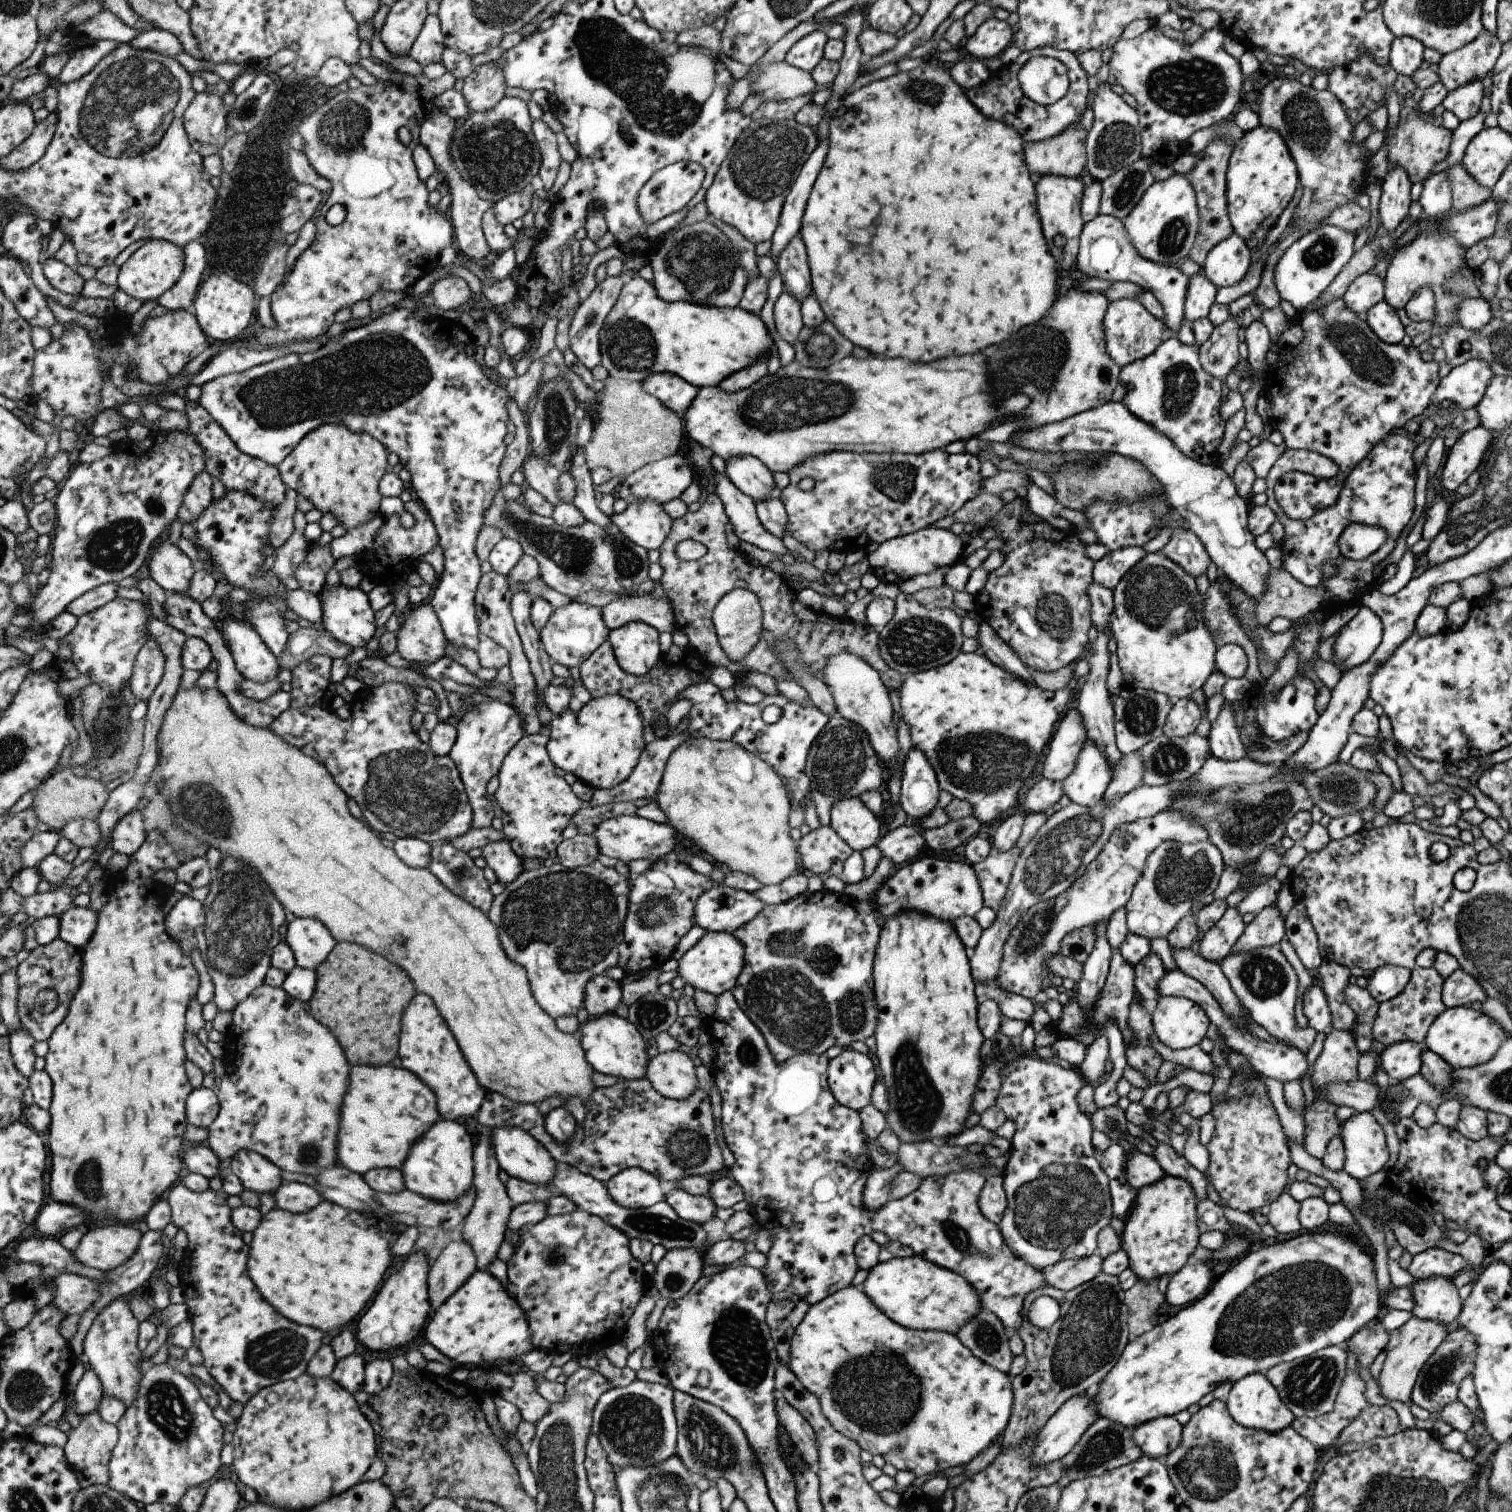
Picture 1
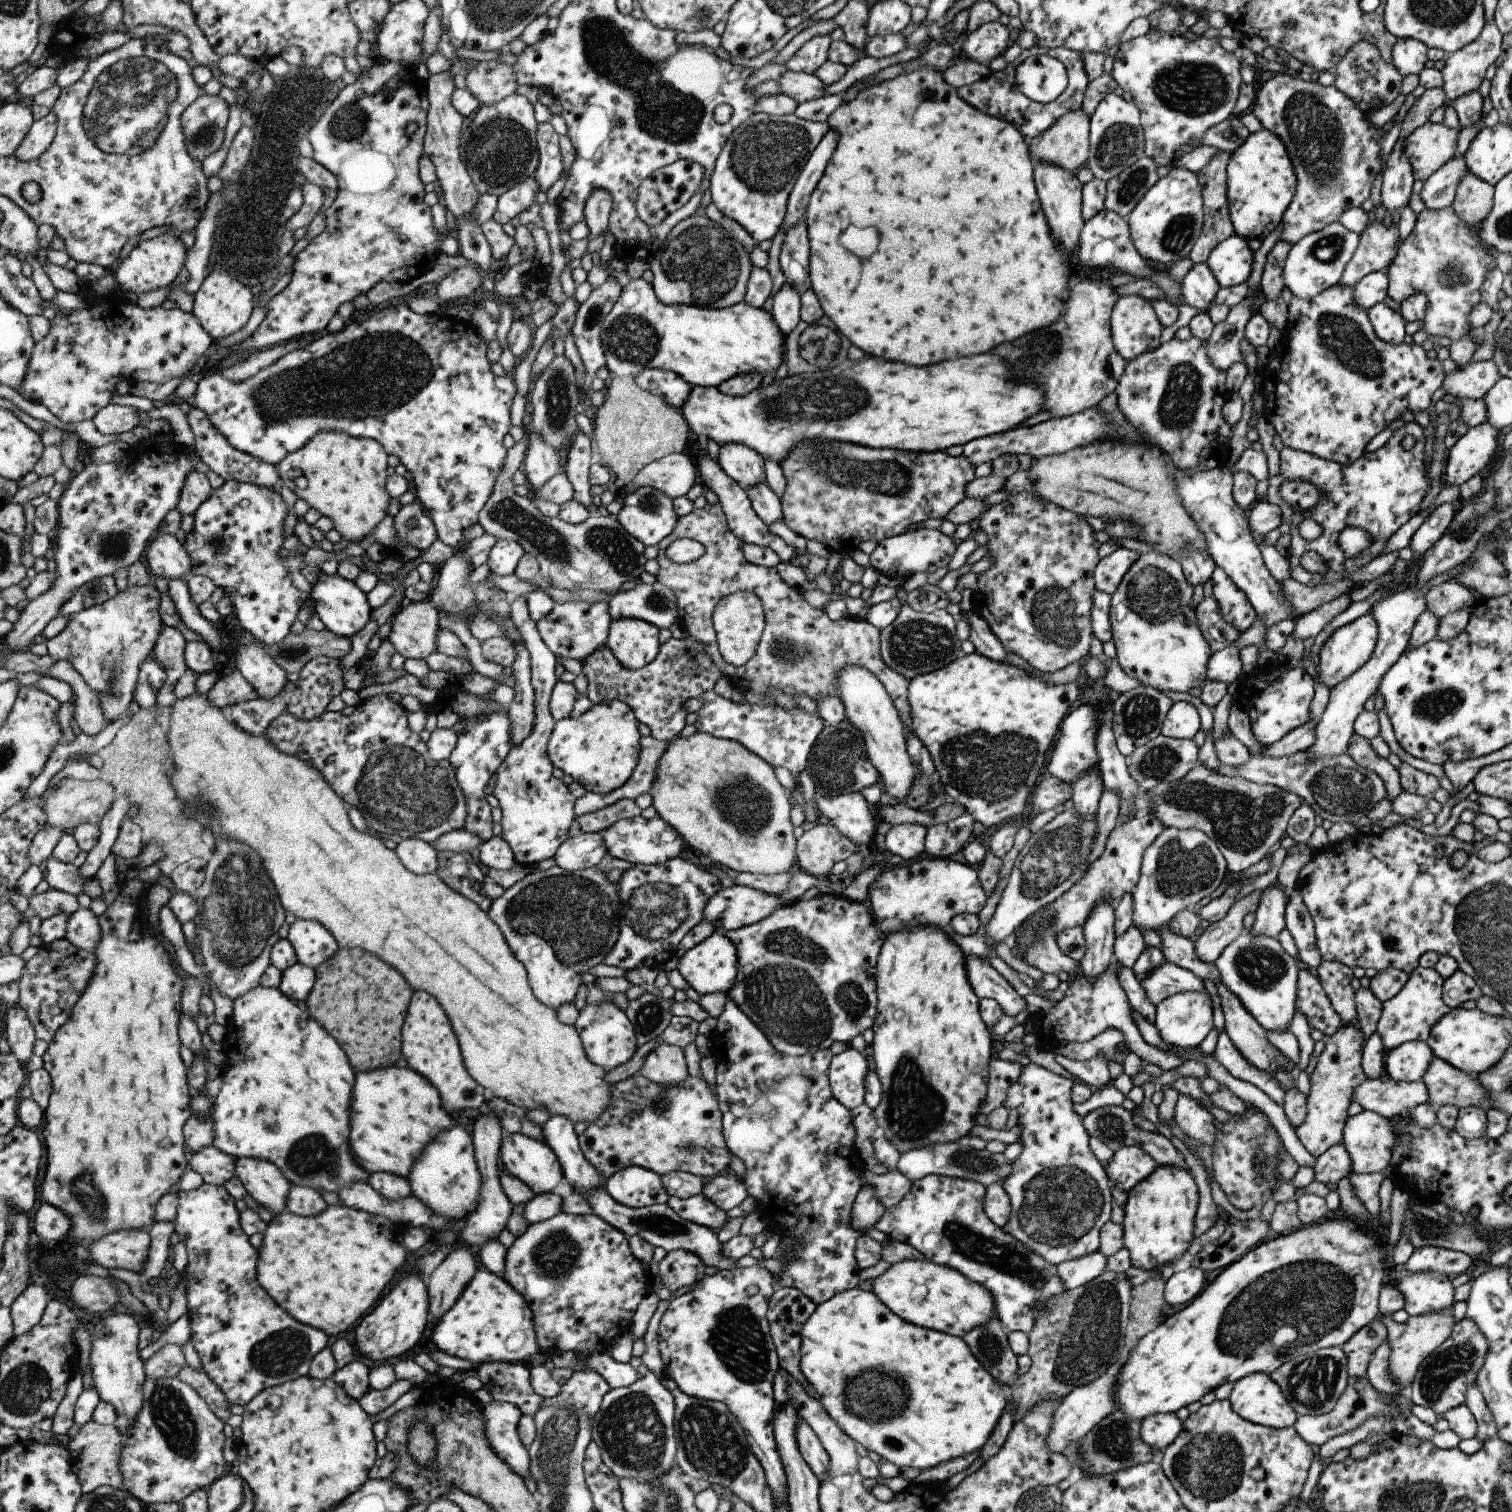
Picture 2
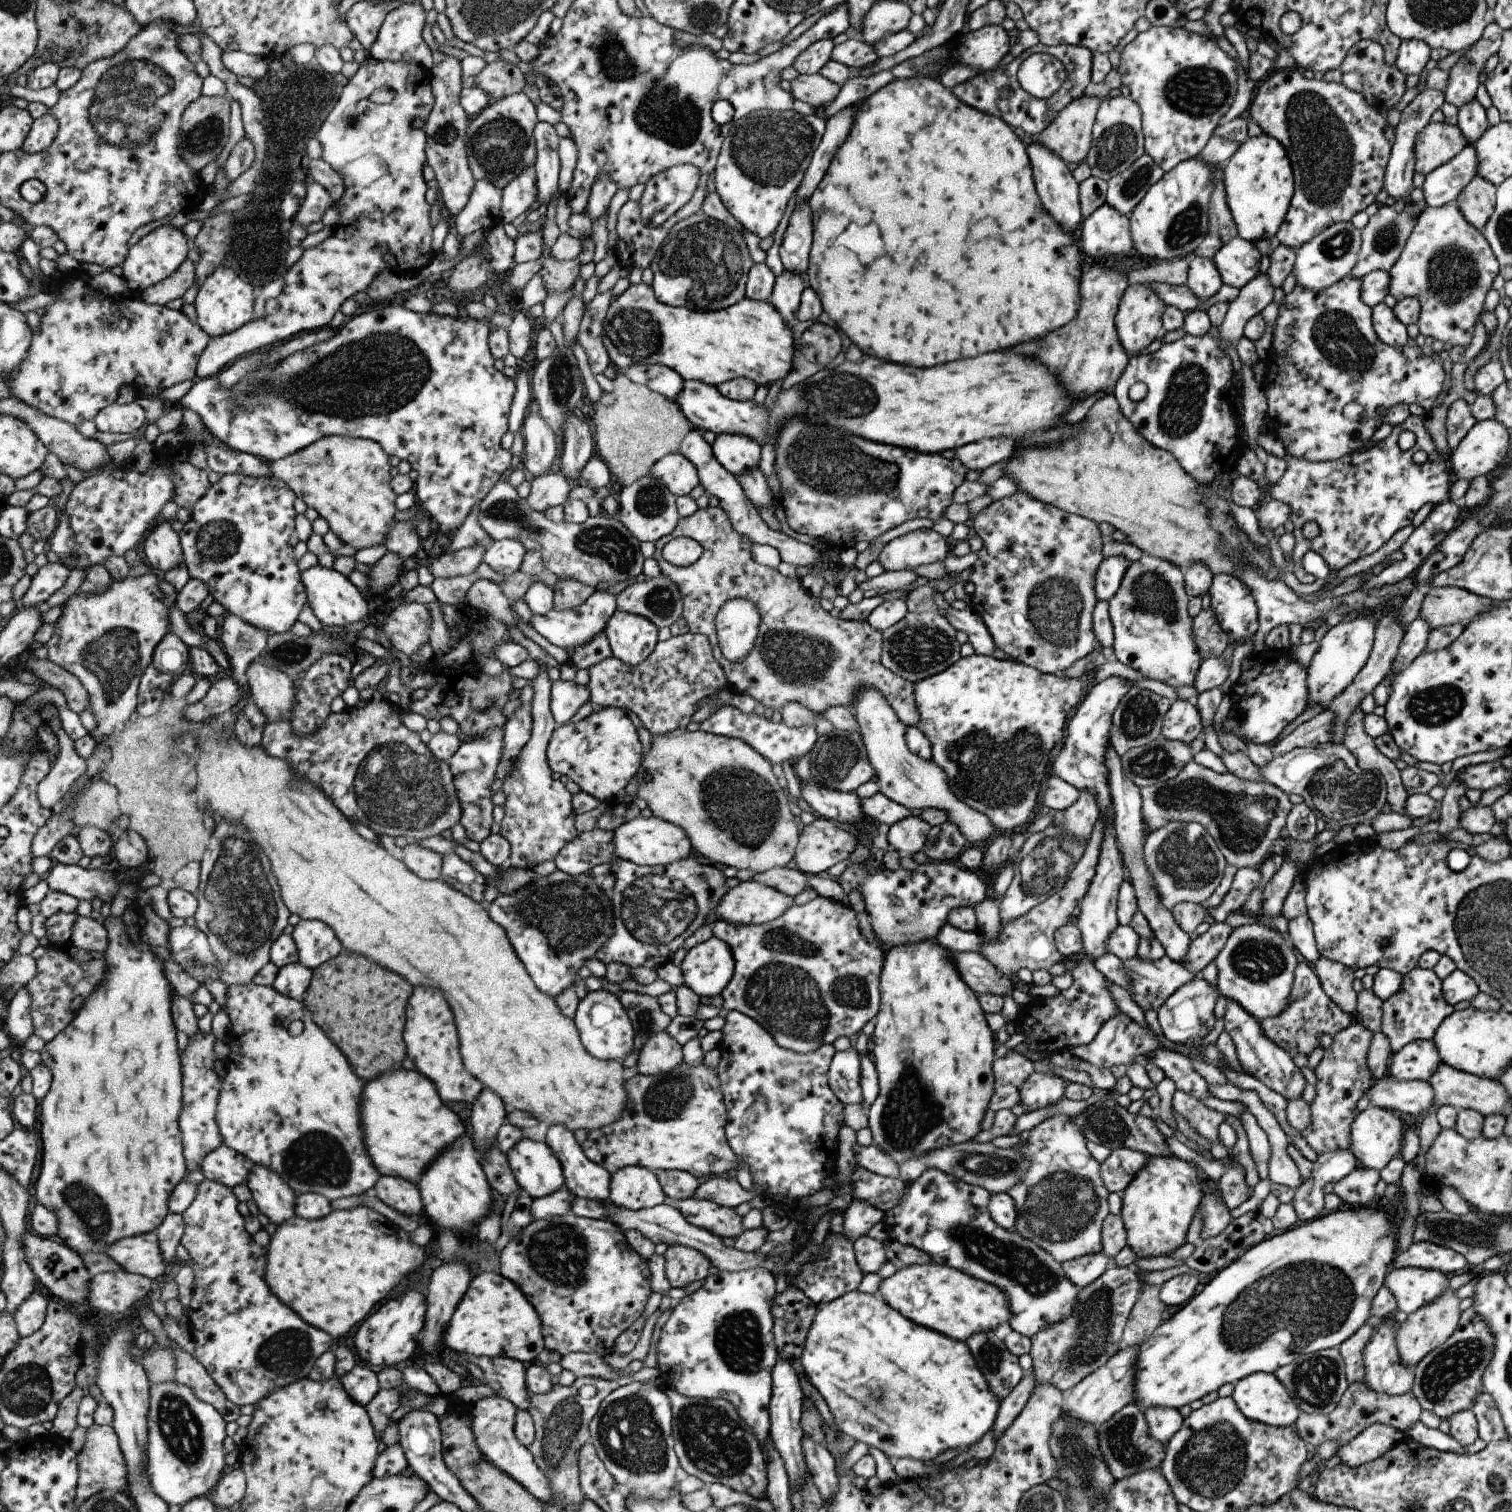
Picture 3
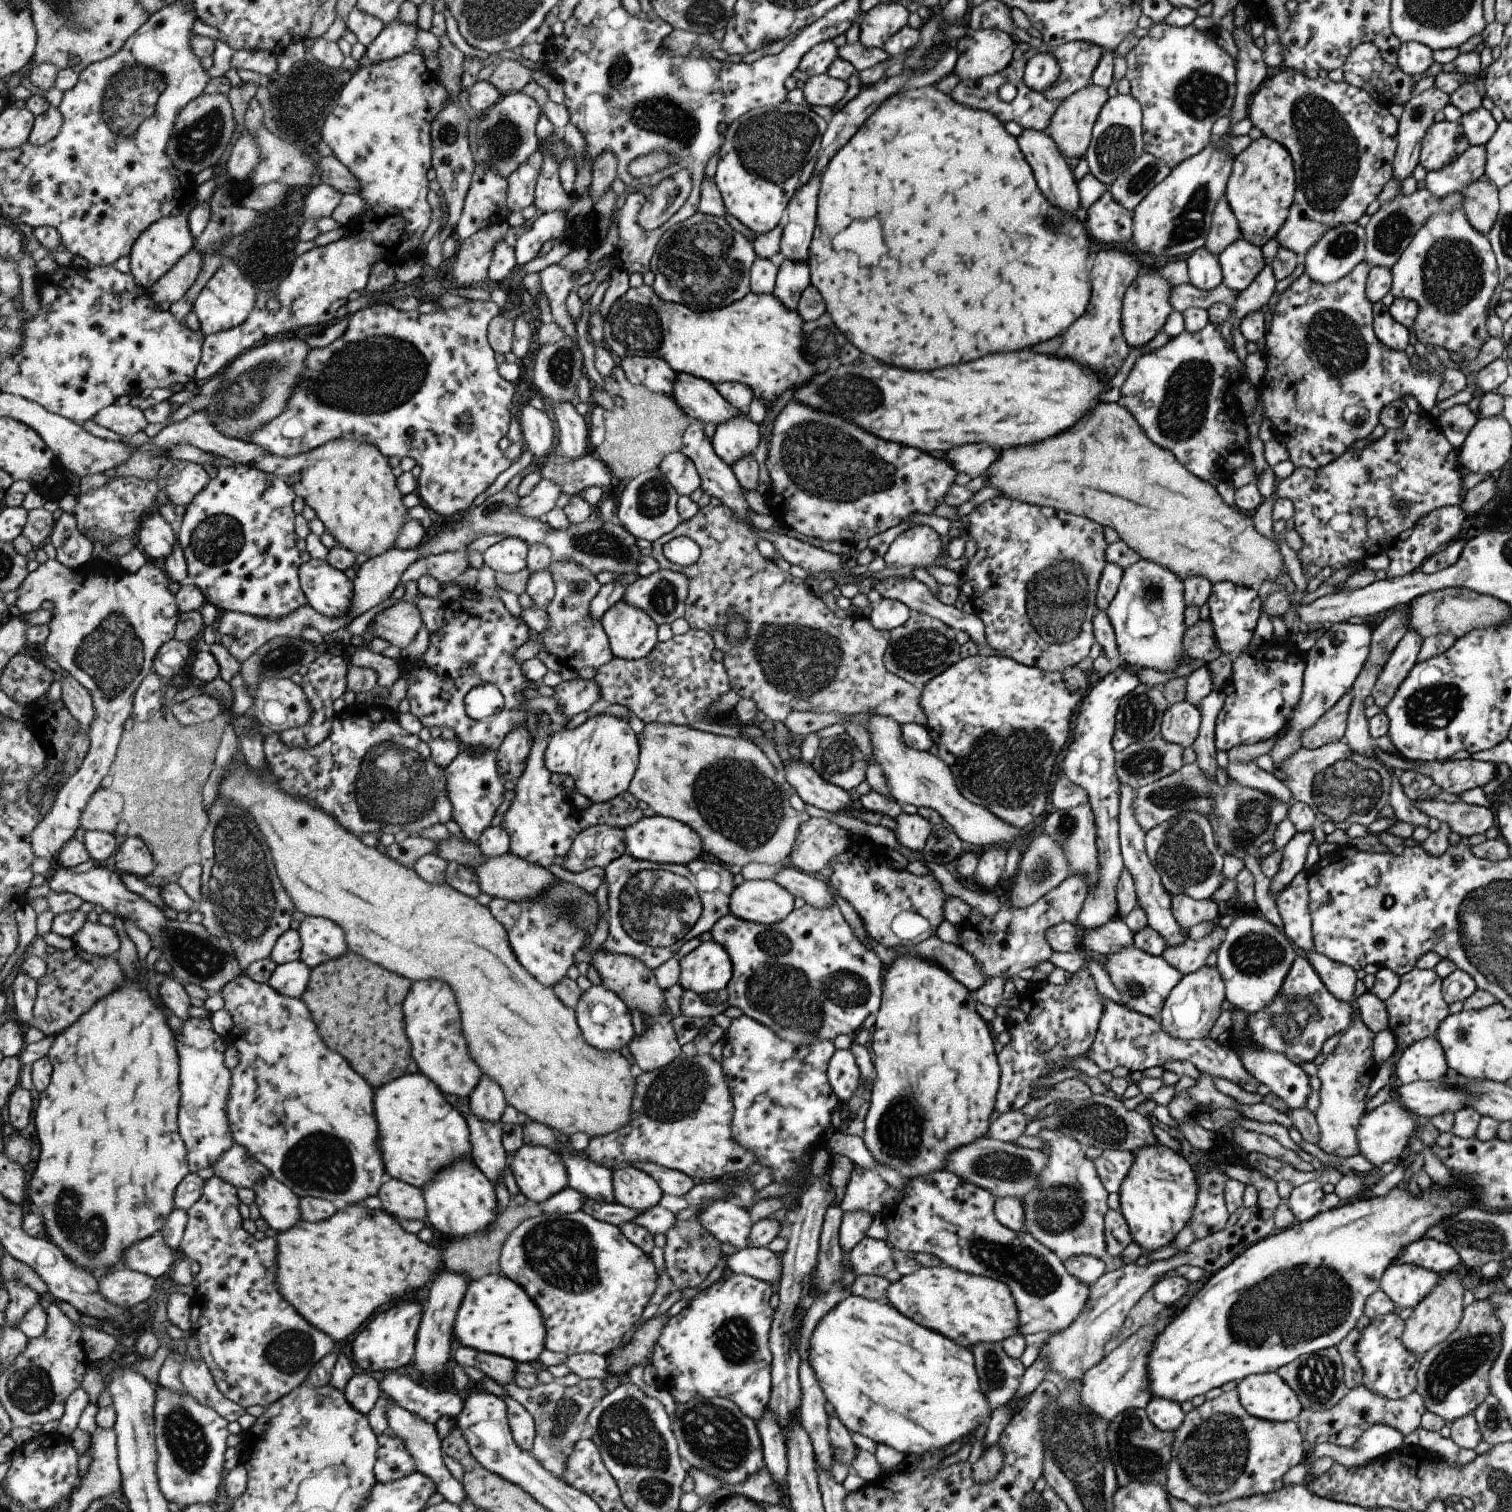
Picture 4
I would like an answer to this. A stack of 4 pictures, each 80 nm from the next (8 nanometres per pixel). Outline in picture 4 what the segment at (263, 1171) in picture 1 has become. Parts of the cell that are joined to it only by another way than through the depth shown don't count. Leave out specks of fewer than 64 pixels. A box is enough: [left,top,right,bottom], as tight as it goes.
[253,1177,303,1234]

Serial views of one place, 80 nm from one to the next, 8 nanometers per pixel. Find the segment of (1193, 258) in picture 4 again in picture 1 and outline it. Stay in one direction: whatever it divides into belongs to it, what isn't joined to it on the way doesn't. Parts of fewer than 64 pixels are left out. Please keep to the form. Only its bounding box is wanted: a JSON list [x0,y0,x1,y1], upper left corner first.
[1184,270,1217,324]

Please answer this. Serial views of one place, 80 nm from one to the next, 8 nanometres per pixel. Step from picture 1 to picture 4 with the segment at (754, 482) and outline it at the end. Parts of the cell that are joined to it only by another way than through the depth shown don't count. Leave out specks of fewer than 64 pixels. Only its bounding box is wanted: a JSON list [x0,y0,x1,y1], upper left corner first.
[710,415,759,466]

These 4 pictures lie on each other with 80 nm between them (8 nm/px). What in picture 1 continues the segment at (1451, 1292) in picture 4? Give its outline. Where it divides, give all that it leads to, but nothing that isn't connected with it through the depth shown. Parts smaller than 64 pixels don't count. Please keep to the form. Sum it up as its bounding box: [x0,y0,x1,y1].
[1376,1317,1446,1403]

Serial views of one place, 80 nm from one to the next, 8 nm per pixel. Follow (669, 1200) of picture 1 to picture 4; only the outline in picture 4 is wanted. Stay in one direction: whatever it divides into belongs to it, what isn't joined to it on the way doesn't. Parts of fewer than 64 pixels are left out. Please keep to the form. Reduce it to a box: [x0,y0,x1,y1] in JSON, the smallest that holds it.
[698,1201,752,1249]

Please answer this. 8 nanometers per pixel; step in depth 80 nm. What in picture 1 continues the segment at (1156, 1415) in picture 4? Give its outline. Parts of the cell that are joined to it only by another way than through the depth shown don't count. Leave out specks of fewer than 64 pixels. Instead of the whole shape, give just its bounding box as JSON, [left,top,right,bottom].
[1132,1416,1182,1458]

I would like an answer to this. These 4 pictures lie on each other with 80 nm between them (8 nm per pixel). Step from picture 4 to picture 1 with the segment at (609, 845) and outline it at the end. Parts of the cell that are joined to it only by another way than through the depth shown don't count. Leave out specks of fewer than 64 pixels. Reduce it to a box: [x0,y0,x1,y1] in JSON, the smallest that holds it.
[557,835,600,869]

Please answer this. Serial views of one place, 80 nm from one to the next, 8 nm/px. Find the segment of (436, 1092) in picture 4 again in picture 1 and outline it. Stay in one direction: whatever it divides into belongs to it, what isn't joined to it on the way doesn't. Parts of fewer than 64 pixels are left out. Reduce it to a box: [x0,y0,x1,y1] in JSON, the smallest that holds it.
[337,1065,445,1175]

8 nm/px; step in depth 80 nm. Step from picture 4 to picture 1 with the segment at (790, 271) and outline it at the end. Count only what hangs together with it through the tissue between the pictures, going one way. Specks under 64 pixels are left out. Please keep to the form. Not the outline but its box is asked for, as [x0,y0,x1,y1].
[773,292,802,345]

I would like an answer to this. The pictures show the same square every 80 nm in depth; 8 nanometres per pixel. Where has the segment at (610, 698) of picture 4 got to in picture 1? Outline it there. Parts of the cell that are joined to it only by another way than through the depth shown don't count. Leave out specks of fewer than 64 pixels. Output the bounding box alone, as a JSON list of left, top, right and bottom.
[580,641,712,739]

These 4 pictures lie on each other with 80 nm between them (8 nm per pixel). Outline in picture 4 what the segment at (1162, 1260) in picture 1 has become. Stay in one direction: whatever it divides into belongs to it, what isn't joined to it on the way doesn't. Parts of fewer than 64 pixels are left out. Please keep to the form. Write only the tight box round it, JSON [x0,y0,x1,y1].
[1119,1144,1197,1253]

